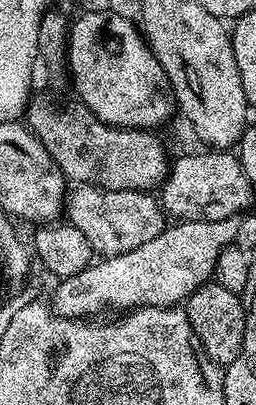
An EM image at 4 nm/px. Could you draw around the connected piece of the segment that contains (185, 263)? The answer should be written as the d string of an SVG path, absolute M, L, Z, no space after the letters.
M230 217L229 219L213 219L212 221L189 221L186 219L180 220L178 223L168 224L167 228L163 230L161 235L157 235L157 239L149 239L149 243L141 243L141 247L137 247L133 251L129 251L125 255L113 255L112 257L105 257L96 260L88 269L81 271L72 277L64 277L60 280L53 290L53 309L60 317L74 317L76 319L95 319L103 313L106 309L119 309L115 311L130 311L133 309L140 309L148 305L149 307L169 307L170 305L182 306L187 300L187 296L193 291L197 291L197 287L201 287L206 281L212 280L215 276L215 264L217 263L217 255L221 255L221 251L228 248L234 242L237 235L237 223L239 217Z

